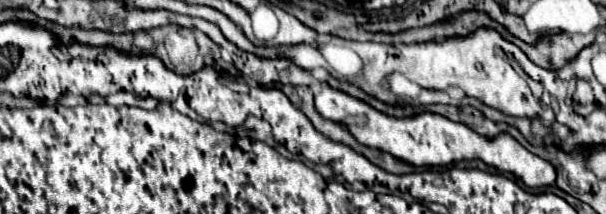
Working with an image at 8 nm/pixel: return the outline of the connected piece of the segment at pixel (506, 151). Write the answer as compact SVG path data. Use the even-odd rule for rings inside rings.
M323 85L321 93L315 95L315 111L323 119L331 119L331 121L343 125L359 143L381 149L409 165L417 165L417 167L449 165L449 163L455 163L461 159L483 159L491 167L515 173L519 179L523 179L523 183L527 187L547 187L547 185L555 183L553 165L547 163L545 159L529 153L523 145L519 145L507 133L503 133L495 139L487 139L487 137L481 137L475 131L471 131L467 125L449 121L447 117L435 115L435 113L421 113L421 115L403 117L403 119L389 117L343 91L331 89L329 85Z

